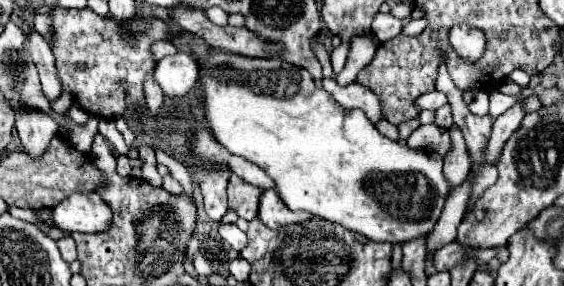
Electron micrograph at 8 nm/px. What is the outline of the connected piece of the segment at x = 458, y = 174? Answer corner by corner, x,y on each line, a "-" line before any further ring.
452,124
448,128
448,134
452,138
452,148
444,156
444,178
448,180
450,190
454,190
468,178
468,174
470,174
470,158
468,158
468,152
466,152
462,130
456,124

